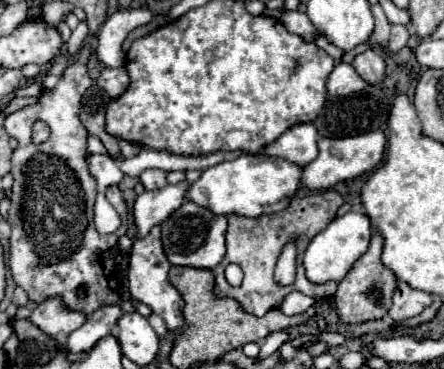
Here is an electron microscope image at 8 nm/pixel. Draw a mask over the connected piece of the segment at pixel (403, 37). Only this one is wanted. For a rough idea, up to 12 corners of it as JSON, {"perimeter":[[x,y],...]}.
{"perimeter":[[392,26],[388,48],[400,52],[410,38],[408,26]]}

